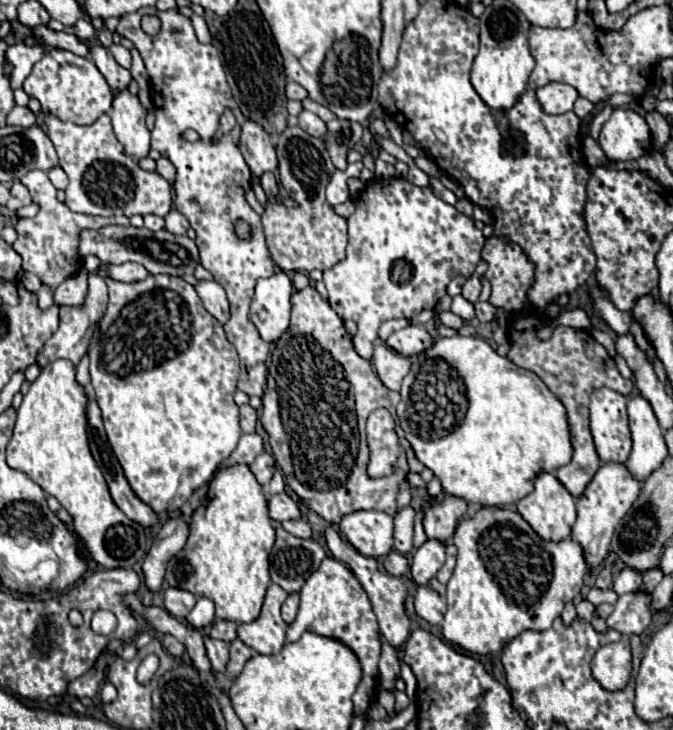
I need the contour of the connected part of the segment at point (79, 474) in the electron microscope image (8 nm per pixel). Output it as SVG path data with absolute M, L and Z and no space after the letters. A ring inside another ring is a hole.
M60 359L46 365L30 385L18 409L14 435L8 445L8 465L26 473L72 515L74 531L90 559L106 569L134 567L146 557L146 531L128 519L112 501L108 485L90 455L86 437L86 393L74 379L74 365Z

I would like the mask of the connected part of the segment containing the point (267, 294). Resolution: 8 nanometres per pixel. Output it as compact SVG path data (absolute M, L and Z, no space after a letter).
M282 271L256 283L250 321L266 343L274 343L290 327L290 297L292 281Z

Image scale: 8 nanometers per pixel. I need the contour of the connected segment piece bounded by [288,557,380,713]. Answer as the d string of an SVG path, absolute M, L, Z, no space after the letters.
M326 557L322 561L320 569L314 571L304 587L300 589L300 609L294 619L294 623L288 627L288 641L298 641L302 633L314 631L318 635L334 637L344 641L360 659L362 665L362 681L358 685L358 691L354 693L354 709L356 713L362 713L370 707L376 695L378 685L378 659L380 659L380 633L378 623L370 605L370 599L366 591L362 589L360 581L354 577L350 569L346 569L340 561Z

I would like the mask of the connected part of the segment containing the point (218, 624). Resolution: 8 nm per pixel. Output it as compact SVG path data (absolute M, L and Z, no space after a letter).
M214 621L210 625L210 631L208 635L212 639L220 639L224 643L232 643L234 639L238 639L238 625L230 623L230 621Z

